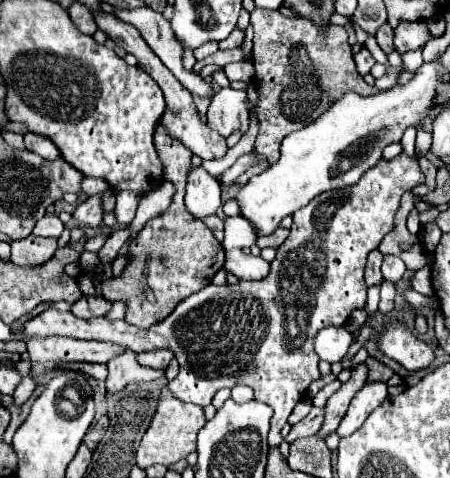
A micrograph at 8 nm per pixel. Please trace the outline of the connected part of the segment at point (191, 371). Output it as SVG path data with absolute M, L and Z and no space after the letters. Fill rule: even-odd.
M400 154L392 160L380 160L372 170L362 174L360 182L322 192L294 212L290 236L278 248L270 264L270 274L264 280L240 280L236 286L208 284L182 300L166 320L154 324L150 330L142 332L126 320L82 320L72 312L48 308L28 320L18 332L24 336L70 336L114 342L130 346L134 352L170 348L180 362L180 382L188 382L188 386L168 386L178 400L208 406L220 388L246 384L254 388L256 400L274 410L268 446L278 448L282 442L280 430L288 422L290 412L306 396L310 382L320 378L320 358L312 340L318 330L342 326L352 310L366 306L366 256L392 230L400 196L422 182L424 174L414 156ZM288 328L298 328L298 334L294 338L288 336L292 332Z

